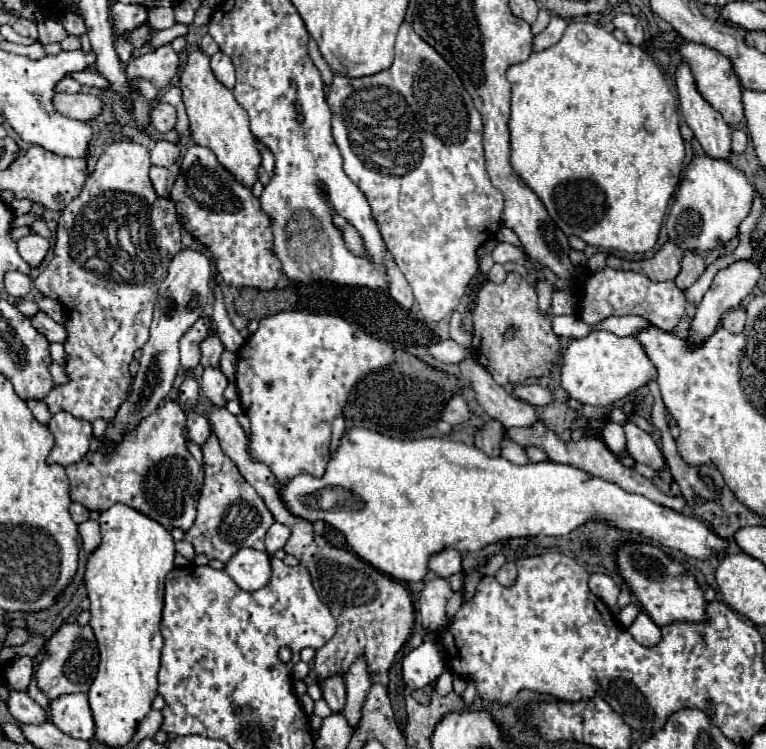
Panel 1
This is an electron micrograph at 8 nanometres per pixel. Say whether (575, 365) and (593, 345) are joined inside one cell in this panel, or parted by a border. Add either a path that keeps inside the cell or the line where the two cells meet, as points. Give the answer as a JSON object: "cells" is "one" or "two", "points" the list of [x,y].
{"cells":"one","points":[[585,361]]}

